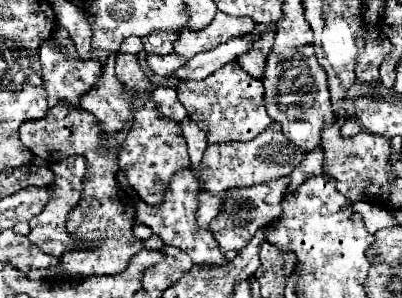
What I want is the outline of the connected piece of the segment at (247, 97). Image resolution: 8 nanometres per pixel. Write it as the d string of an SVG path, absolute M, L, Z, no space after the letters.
M236 63L224 65L202 81L180 81L176 91L188 117L206 133L208 143L250 141L272 123L264 109L262 81L244 73Z

